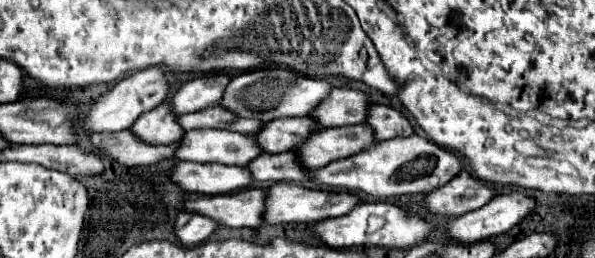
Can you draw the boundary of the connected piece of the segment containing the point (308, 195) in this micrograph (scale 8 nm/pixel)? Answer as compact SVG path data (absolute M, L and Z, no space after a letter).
M272 183L266 187L266 203L264 203L264 211L262 211L262 221L270 223L270 225L314 223L318 219L346 215L346 211L350 211L358 203L360 203L360 199L354 193L326 193L326 191L306 189L306 187L300 187L294 183Z

